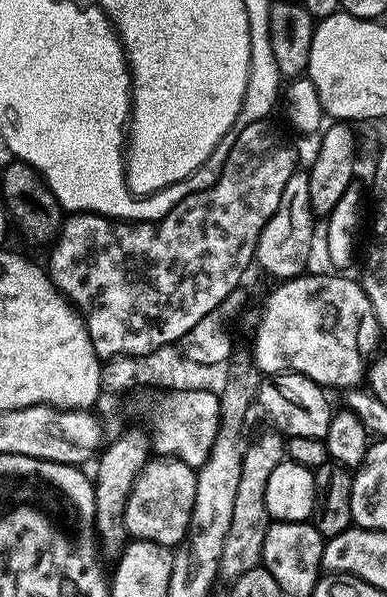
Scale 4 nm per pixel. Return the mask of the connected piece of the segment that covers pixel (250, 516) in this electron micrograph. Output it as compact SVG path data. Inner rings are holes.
M268 430L258 440L248 441L247 447L241 453L241 473L239 486L235 489L235 507L231 514L231 527L227 529L227 542L223 542L223 558L219 562L219 576L222 581L238 580L247 570L261 564L263 554L263 538L267 538L270 526L265 495L267 482L275 466L287 459L285 455L286 437L276 430Z

